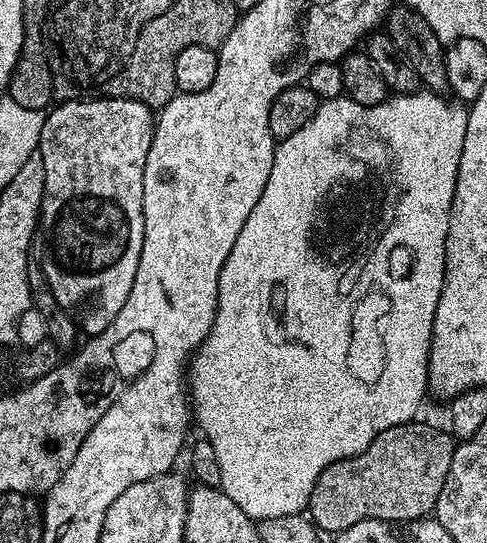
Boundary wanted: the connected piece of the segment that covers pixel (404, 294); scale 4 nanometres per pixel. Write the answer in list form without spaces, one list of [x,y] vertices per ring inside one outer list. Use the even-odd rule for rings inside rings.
[[[419,90],[405,94],[394,94],[387,98],[383,104],[377,104],[375,108],[365,108],[349,98],[337,100],[324,100],[319,103],[316,114],[292,138],[281,141],[274,149],[274,165],[272,172],[268,174],[268,184],[264,186],[264,194],[260,194],[260,202],[248,214],[248,222],[244,222],[244,230],[236,237],[236,243],[232,246],[232,254],[228,254],[228,262],[224,262],[224,270],[220,270],[220,286],[218,287],[218,313],[212,322],[212,330],[204,338],[204,342],[198,351],[191,355],[188,361],[188,400],[192,405],[192,420],[201,435],[212,442],[212,450],[216,450],[216,462],[220,462],[221,490],[248,514],[250,519],[261,522],[268,518],[284,518],[296,516],[307,511],[312,494],[312,486],[316,486],[316,478],[332,462],[340,462],[344,458],[359,456],[384,430],[392,426],[411,423],[422,404],[422,399],[428,396],[428,358],[430,357],[430,343],[432,342],[432,322],[436,318],[436,302],[440,302],[440,290],[444,286],[444,270],[446,269],[446,239],[448,238],[448,218],[452,210],[452,198],[456,188],[458,167],[460,166],[460,154],[464,150],[464,134],[468,126],[468,108],[465,103],[455,102],[445,95],[429,90]]]

